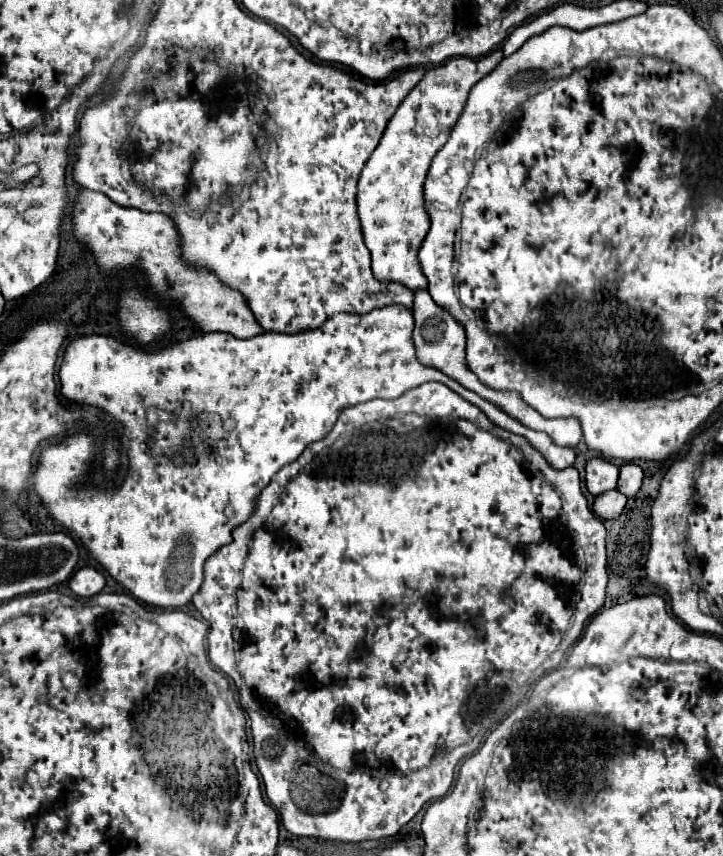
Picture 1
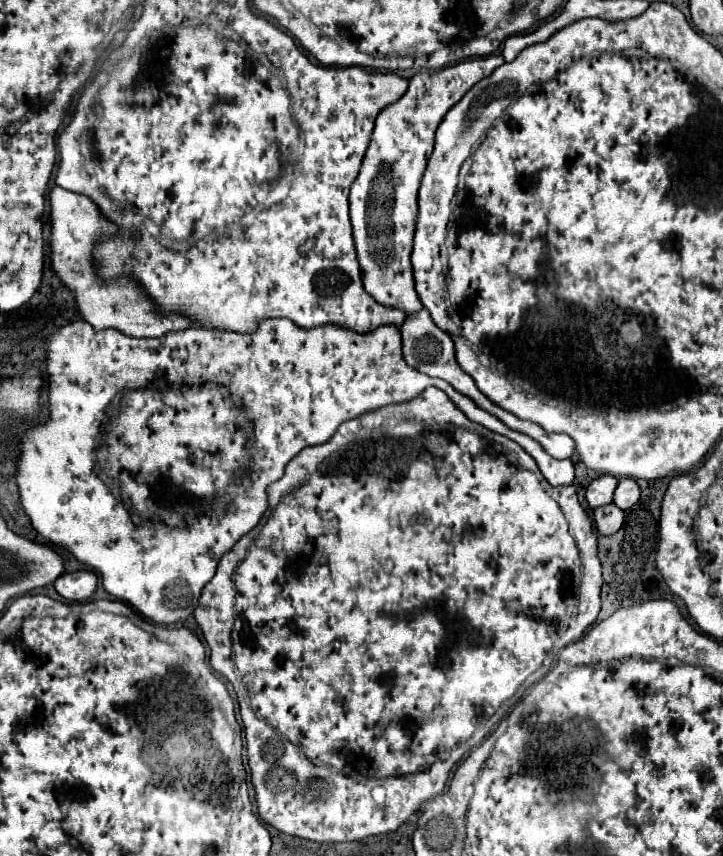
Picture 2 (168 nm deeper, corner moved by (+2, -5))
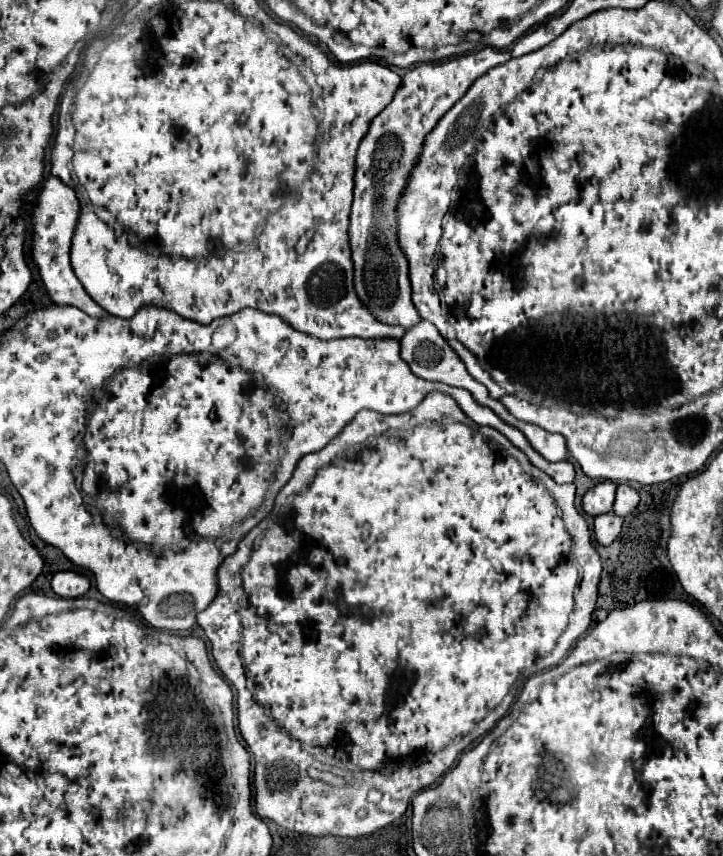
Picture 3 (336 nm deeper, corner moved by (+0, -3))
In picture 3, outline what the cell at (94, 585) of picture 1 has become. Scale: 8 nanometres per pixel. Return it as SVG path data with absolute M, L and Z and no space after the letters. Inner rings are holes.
M56 572L52 576L52 590L62 598L80 598L90 590L90 578L78 572Z

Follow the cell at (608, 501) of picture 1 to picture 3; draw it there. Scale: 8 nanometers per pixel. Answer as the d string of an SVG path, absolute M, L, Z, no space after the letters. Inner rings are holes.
M606 512L602 516L596 516L594 518L594 536L596 536L596 542L602 544L602 546L610 546L620 530L622 530L622 518L620 516L614 516L614 512Z

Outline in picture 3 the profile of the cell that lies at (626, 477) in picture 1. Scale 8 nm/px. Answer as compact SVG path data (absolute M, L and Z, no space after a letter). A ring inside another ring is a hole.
M620 484L616 490L616 502L614 502L614 512L618 516L626 516L630 514L640 502L640 494L636 488L632 488L630 484Z

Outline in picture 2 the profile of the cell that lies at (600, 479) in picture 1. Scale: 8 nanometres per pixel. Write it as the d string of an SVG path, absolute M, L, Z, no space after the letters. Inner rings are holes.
M598 476L596 480L592 480L586 490L588 506L594 510L594 508L610 504L614 490L616 490L616 484L618 484L618 480L612 476Z

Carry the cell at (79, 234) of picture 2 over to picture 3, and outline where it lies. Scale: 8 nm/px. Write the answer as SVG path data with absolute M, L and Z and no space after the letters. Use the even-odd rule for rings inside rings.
M48 176L38 192L38 206L32 212L32 222L34 222L34 240L32 240L32 258L40 270L42 282L50 294L50 298L56 304L64 306L76 306L88 316L94 318L106 318L108 312L100 308L82 288L80 280L76 278L72 264L70 264L70 246L72 246L72 236L78 226L78 216L80 216L80 202L76 198L76 192L66 186L60 178Z

